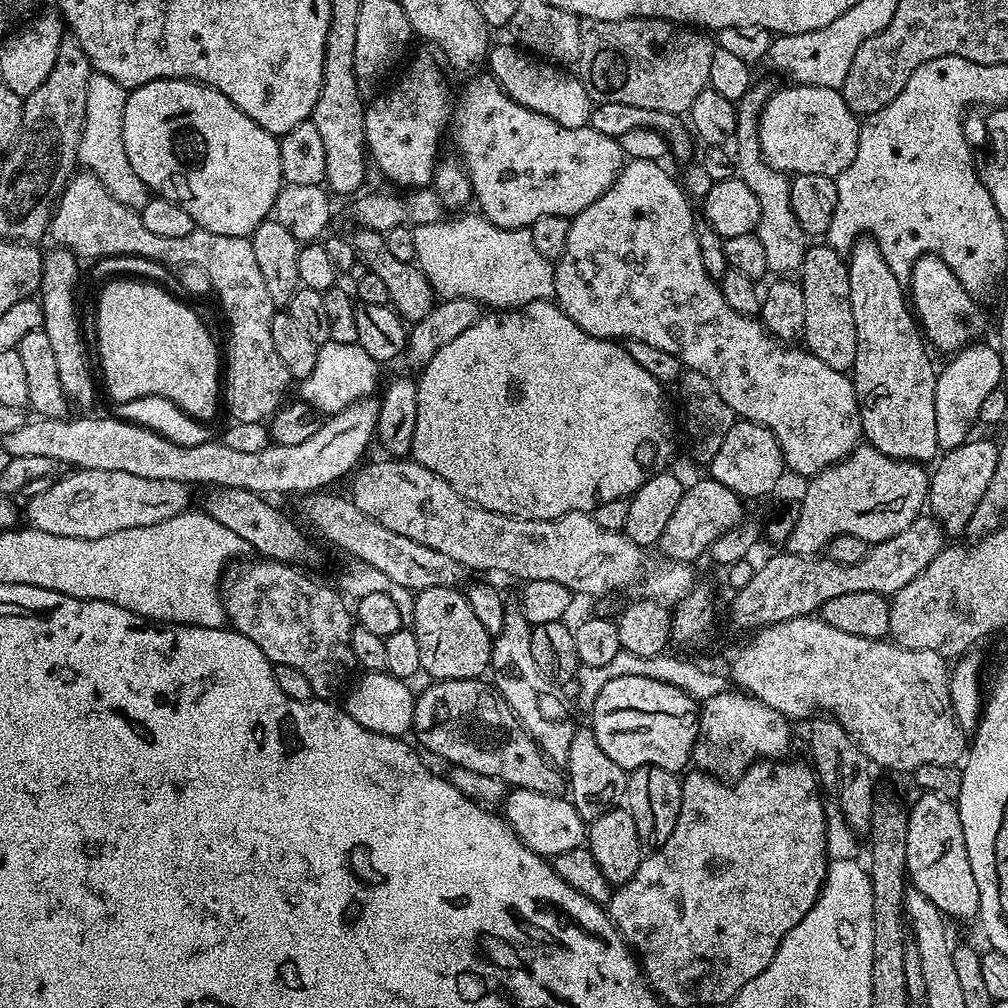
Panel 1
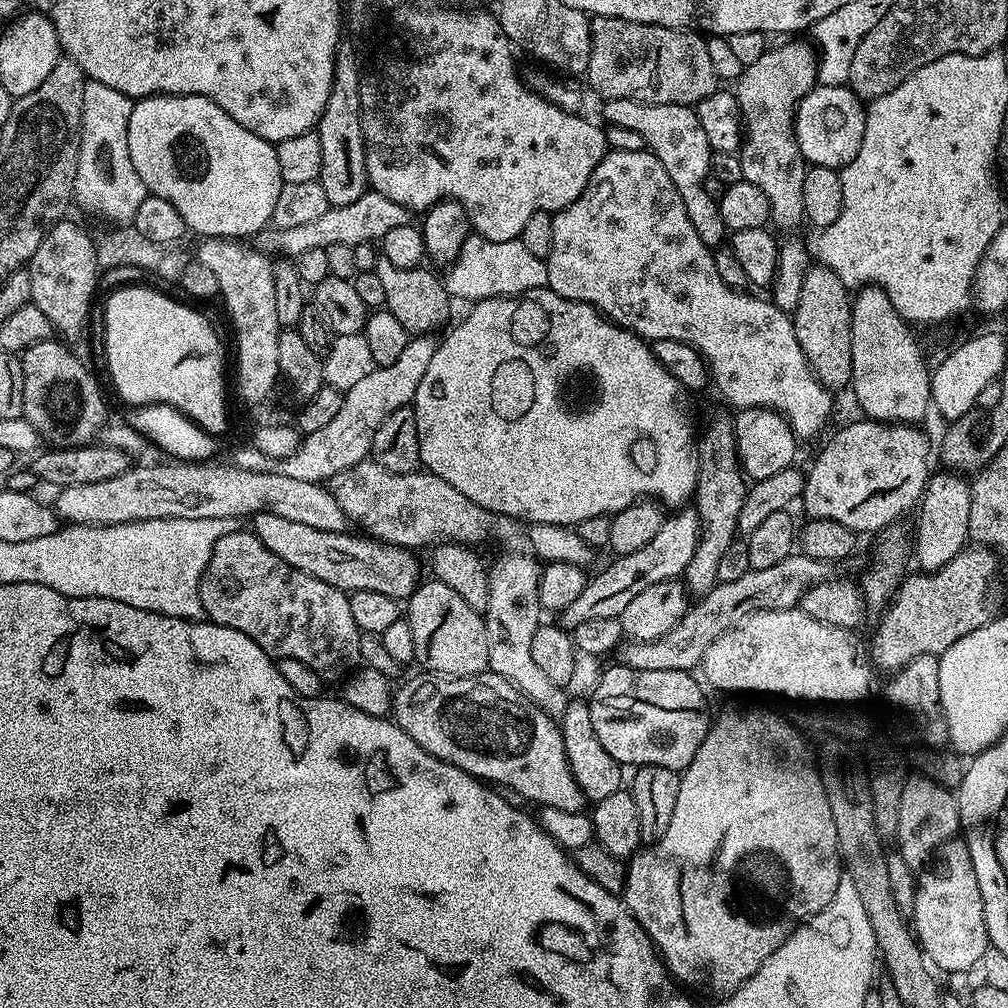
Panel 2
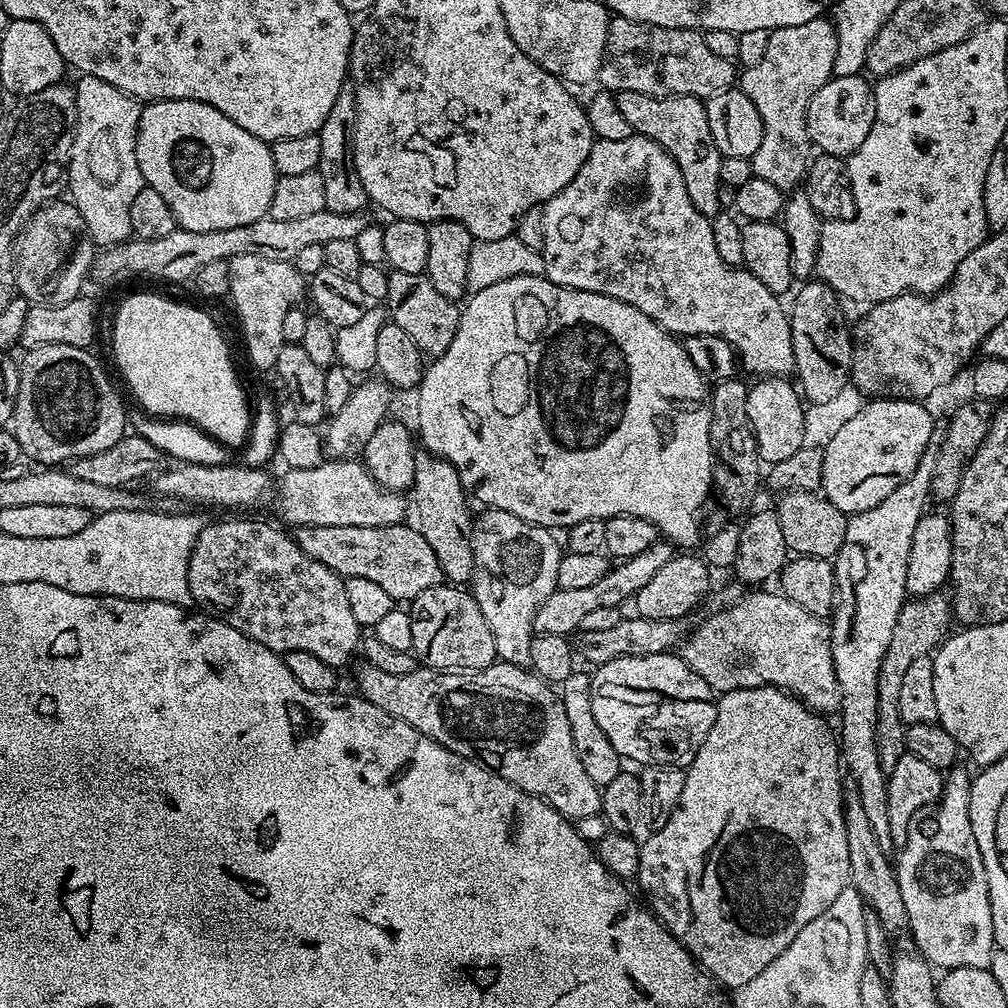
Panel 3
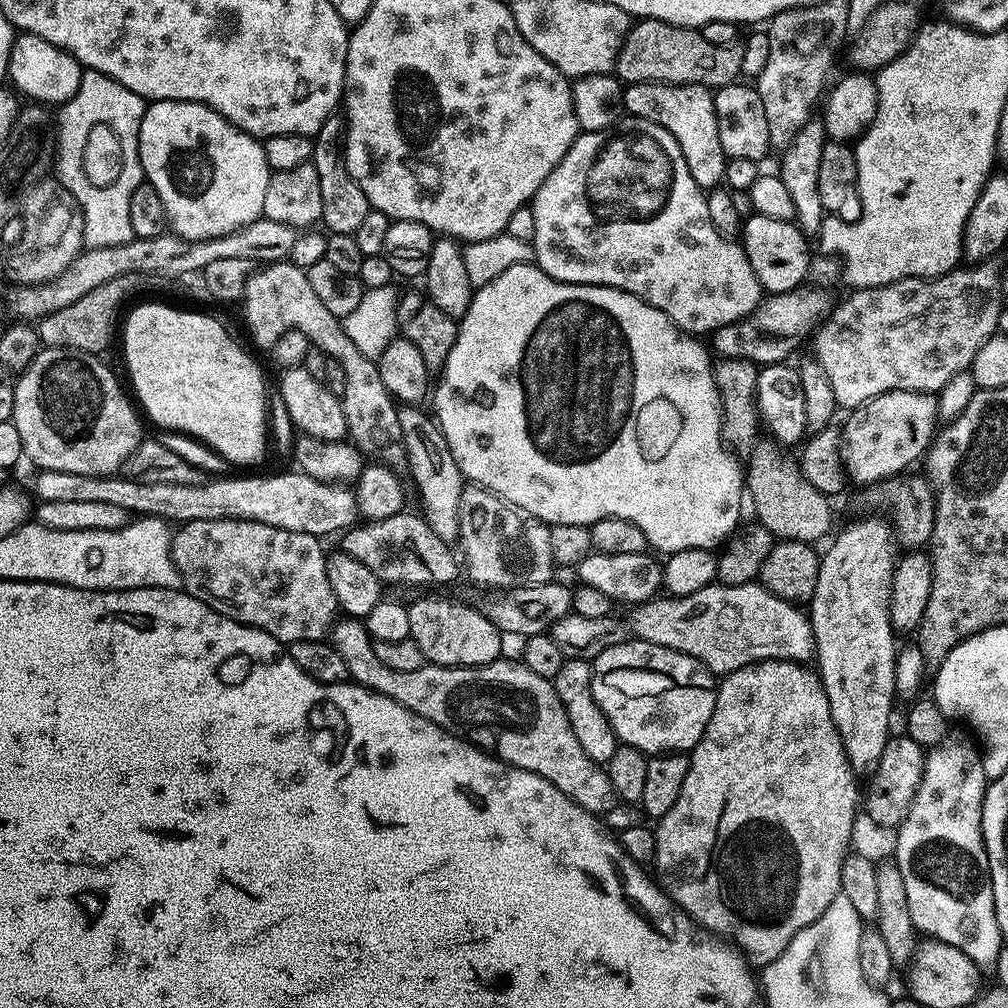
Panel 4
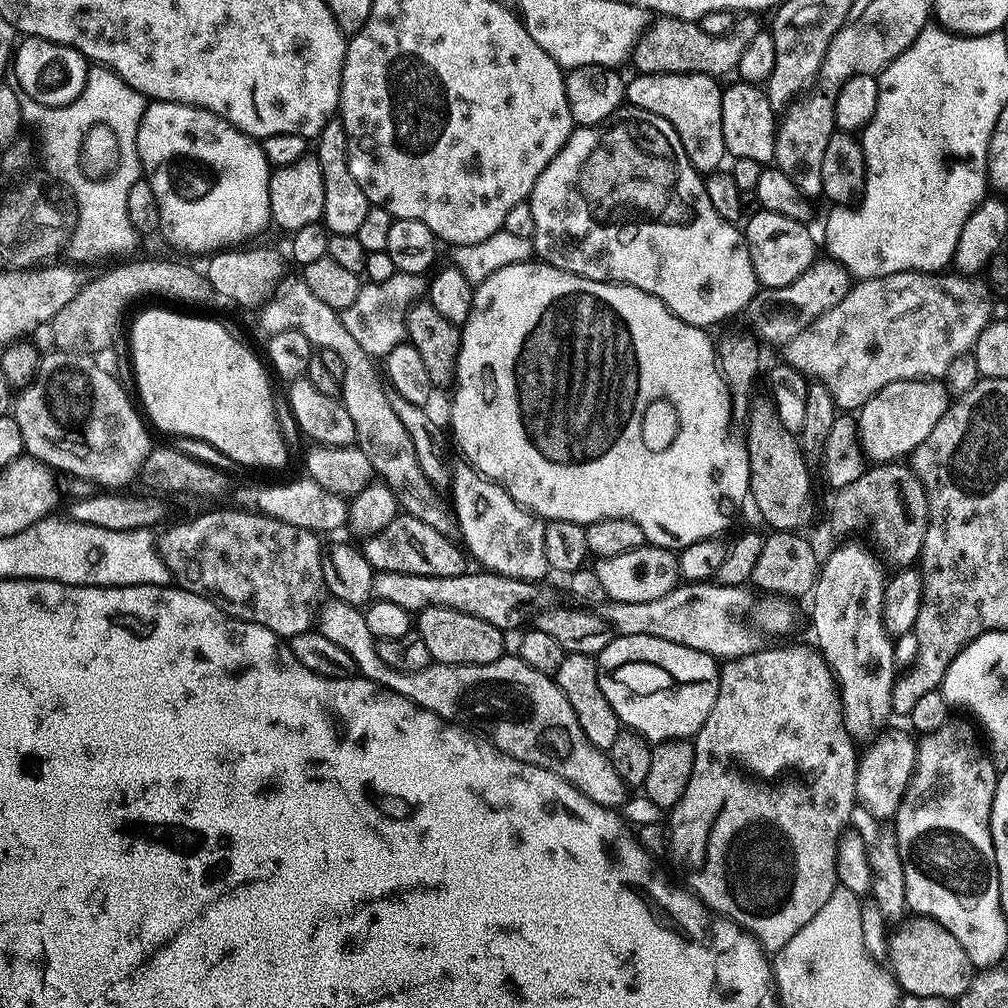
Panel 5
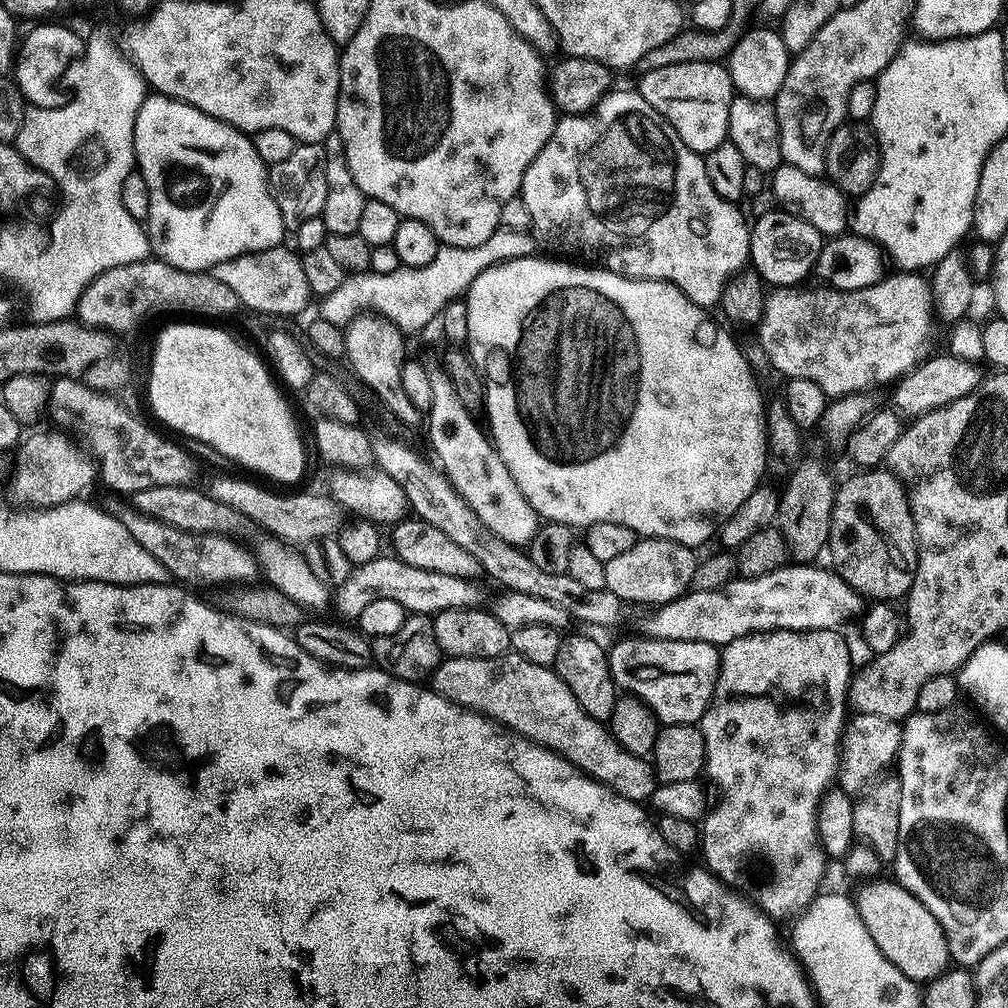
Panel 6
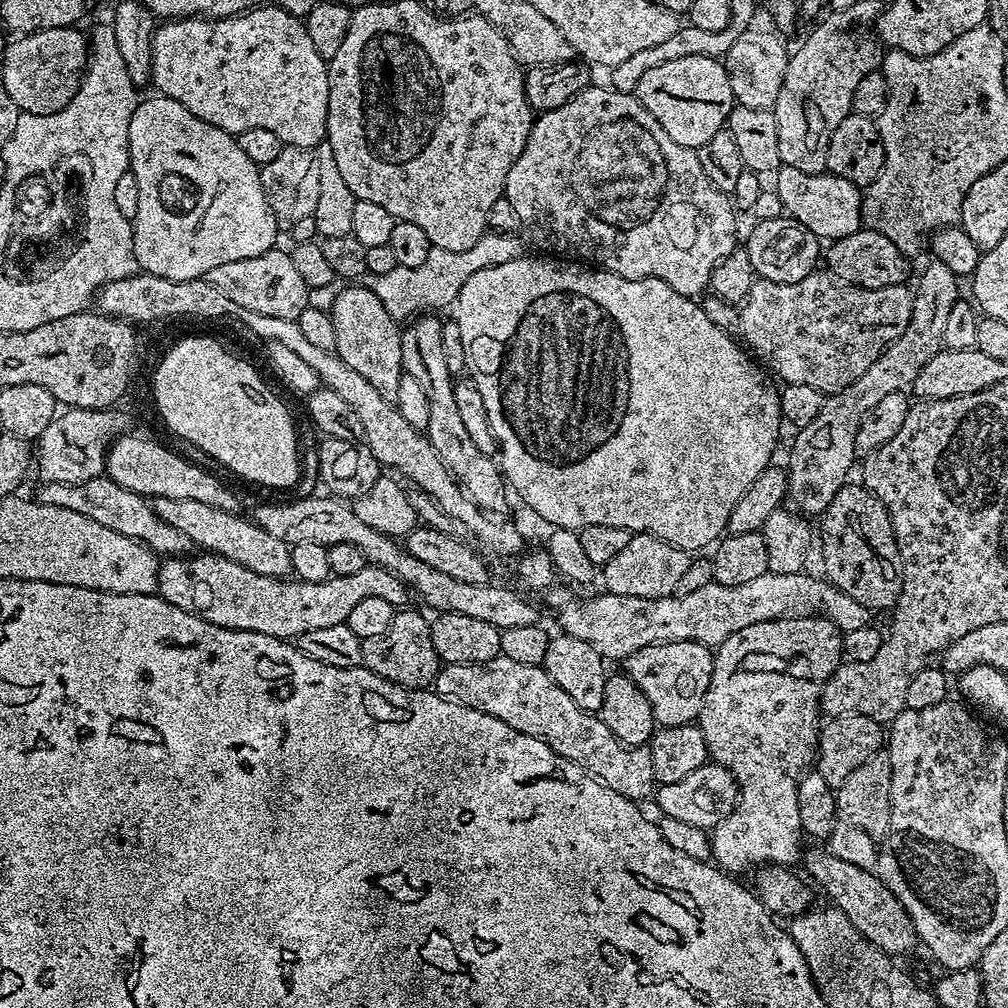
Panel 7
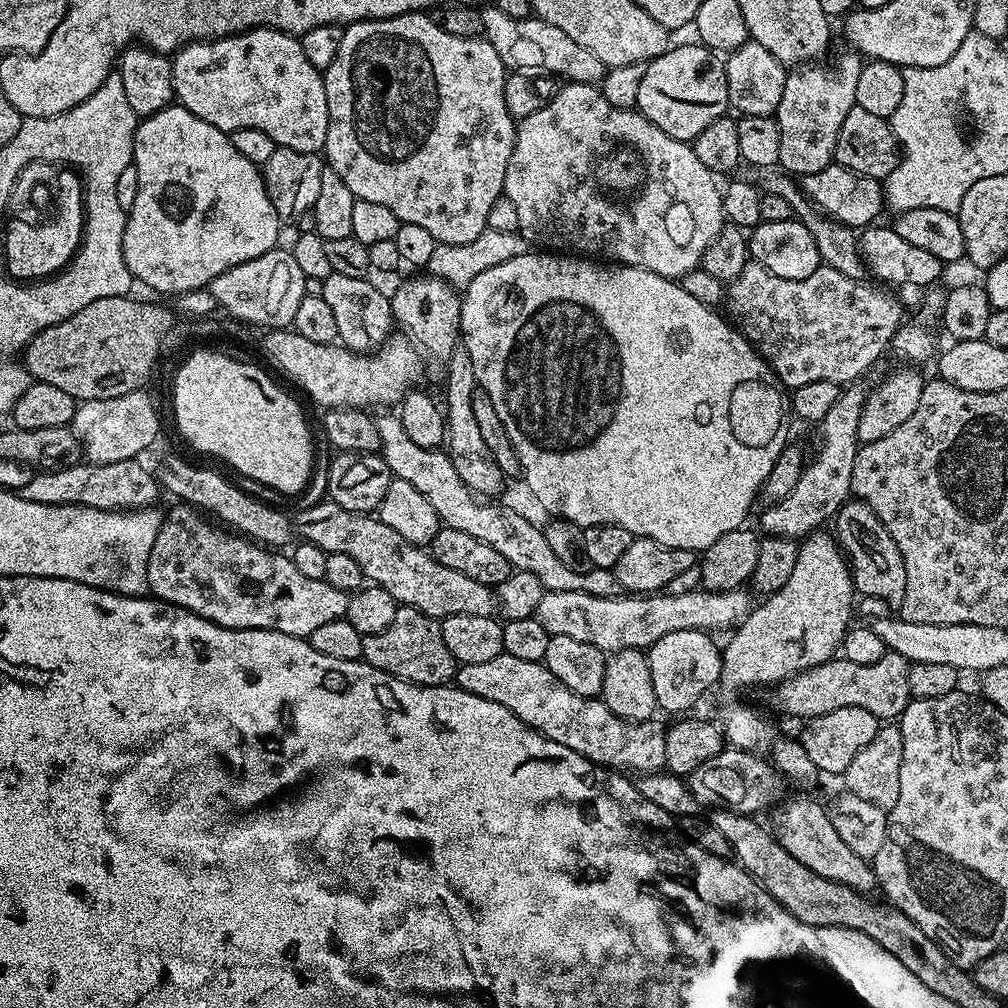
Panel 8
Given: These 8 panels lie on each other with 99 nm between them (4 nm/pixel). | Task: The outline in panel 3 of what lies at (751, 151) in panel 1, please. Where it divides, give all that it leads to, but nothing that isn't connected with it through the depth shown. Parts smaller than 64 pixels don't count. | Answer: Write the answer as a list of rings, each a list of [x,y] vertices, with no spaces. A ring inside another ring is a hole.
[[[819,16],[810,22],[802,22],[799,26],[771,29],[762,62],[753,68],[744,68],[739,77],[739,88],[747,94],[750,102],[754,102],[762,122],[762,146],[758,146],[752,156],[752,175],[766,178],[766,182],[778,186],[785,194],[791,193],[799,185],[796,183],[799,180],[801,183],[807,177],[810,157],[814,152],[814,145],[808,139],[808,107],[810,98],[814,98],[814,94],[818,94],[818,90],[822,90],[825,82],[834,75],[834,54],[838,54],[836,25],[831,19]]]

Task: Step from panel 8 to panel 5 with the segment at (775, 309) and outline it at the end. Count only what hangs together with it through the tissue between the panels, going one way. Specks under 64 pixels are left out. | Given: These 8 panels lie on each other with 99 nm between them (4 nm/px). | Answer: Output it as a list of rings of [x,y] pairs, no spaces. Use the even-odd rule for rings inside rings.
[[[899,272],[898,274],[890,274],[883,276],[877,280],[861,280],[853,283],[847,294],[842,298],[842,302],[838,302],[838,306],[834,306],[830,310],[821,313],[816,320],[811,320],[807,326],[789,336],[783,345],[782,356],[783,363],[788,364],[791,368],[797,368],[799,372],[806,378],[811,378],[815,383],[826,386],[826,390],[830,390],[830,394],[834,398],[837,409],[840,410],[859,410],[864,407],[865,402],[871,396],[878,394],[878,390],[882,390],[882,386],[890,386],[890,382],[898,382],[899,380],[920,380],[923,378],[944,378],[947,377],[950,362],[954,362],[954,358],[960,352],[971,351],[976,345],[978,334],[982,334],[982,330],[988,325],[989,320],[993,319],[992,312],[993,297],[990,295],[989,287],[983,279],[969,278],[959,274],[951,274],[952,276],[944,276],[948,274],[937,274],[935,272]]]

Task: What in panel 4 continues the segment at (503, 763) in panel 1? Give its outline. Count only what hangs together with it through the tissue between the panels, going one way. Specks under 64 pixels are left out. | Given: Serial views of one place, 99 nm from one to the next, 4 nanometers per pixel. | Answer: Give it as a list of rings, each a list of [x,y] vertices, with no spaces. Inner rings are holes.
[[[344,618],[335,625],[330,636],[330,643],[342,654],[342,662],[346,662],[349,677],[364,688],[392,698],[406,710],[434,722],[447,732],[454,732],[468,743],[484,749],[485,752],[495,753],[505,764],[513,768],[521,768],[527,772],[546,778],[566,798],[593,814],[603,814],[617,807],[618,797],[610,786],[607,771],[588,757],[586,750],[574,738],[574,730],[570,730],[570,718],[566,718],[566,710],[556,693],[556,685],[546,678],[538,678],[534,670],[523,664],[507,658],[501,658],[483,664],[477,668],[444,668],[440,664],[425,663],[418,670],[410,670],[410,674],[402,674],[402,670],[390,670],[390,666],[378,662],[378,654],[374,654],[372,637],[367,627],[359,619]]]

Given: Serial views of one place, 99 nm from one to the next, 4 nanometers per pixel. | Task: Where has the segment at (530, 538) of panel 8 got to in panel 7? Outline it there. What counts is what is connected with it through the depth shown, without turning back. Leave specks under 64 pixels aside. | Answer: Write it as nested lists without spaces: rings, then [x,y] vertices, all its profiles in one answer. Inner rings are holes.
[[[266,314],[266,317],[268,317],[267,342],[282,342],[282,346],[287,346],[294,354],[298,354],[298,358],[302,358],[302,362],[306,362],[306,366],[314,370],[317,381],[323,387],[334,390],[344,401],[350,402],[350,406],[354,406],[362,422],[363,443],[367,444],[380,465],[385,469],[393,468],[393,470],[388,469],[393,473],[401,472],[401,474],[396,474],[403,477],[409,485],[410,483],[416,484],[412,486],[431,496],[434,503],[449,518],[459,527],[461,524],[470,535],[477,536],[492,551],[502,556],[513,556],[513,558],[519,557],[525,551],[524,536],[520,533],[519,526],[514,521],[507,520],[507,515],[488,512],[485,508],[480,508],[461,488],[459,481],[452,475],[452,471],[444,465],[427,435],[421,429],[410,426],[410,422],[402,418],[402,414],[397,410],[393,401],[382,398],[382,394],[378,394],[378,389],[372,383],[366,382],[366,378],[358,374],[358,370],[346,366],[346,362],[342,362],[342,358],[335,352],[321,350],[320,347],[312,345],[303,336],[302,329],[299,328],[296,320],[273,318],[271,314]]]

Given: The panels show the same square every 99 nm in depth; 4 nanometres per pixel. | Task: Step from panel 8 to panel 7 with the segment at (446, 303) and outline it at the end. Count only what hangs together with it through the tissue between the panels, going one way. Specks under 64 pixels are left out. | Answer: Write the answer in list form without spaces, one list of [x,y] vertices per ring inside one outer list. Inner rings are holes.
[[[417,315],[401,331],[402,366],[406,375],[418,381],[422,390],[426,390],[426,398],[430,401],[430,422],[426,435],[434,450],[442,458],[444,465],[452,471],[461,488],[480,508],[500,514],[505,511],[504,507],[508,504],[508,496],[504,493],[504,488],[506,489],[504,473],[499,463],[482,450],[478,450],[478,446],[474,446],[474,442],[470,440],[470,434],[466,434],[454,399],[454,374],[450,366],[446,366],[446,354],[442,350],[444,326],[441,317],[436,316],[439,315]]]

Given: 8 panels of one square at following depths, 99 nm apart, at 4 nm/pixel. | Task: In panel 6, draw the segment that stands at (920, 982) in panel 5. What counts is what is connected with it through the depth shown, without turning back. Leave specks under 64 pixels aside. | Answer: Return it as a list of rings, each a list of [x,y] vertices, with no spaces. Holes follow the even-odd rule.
[[[882,879],[869,883],[872,885],[854,896],[862,922],[866,930],[870,930],[870,938],[874,938],[878,950],[882,950],[885,958],[907,980],[937,980],[950,968],[948,939],[938,918],[934,918],[930,910],[926,910],[926,906],[922,906],[922,902],[918,902],[918,898],[914,898],[914,894],[907,892],[899,882]]]

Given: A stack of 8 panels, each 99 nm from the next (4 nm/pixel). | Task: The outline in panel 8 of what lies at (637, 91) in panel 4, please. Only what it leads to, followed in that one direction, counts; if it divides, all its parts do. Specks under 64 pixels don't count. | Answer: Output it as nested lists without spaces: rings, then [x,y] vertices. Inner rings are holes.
[[[699,42],[680,44],[677,48],[676,45],[669,47],[668,51],[646,64],[646,74],[642,74],[642,82],[638,82],[636,108],[647,120],[654,122],[658,130],[670,134],[670,138],[690,142],[698,134],[702,134],[702,130],[706,130],[710,122],[729,111],[724,65],[725,61],[713,49],[706,48]]]

